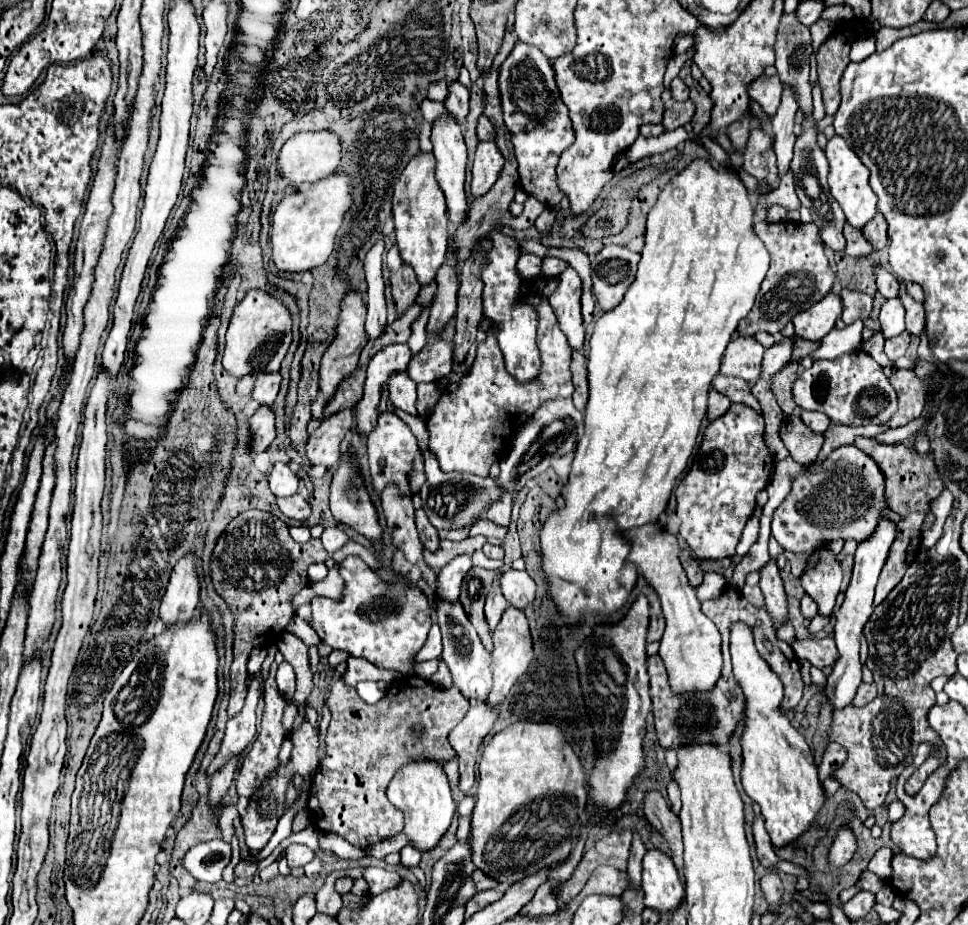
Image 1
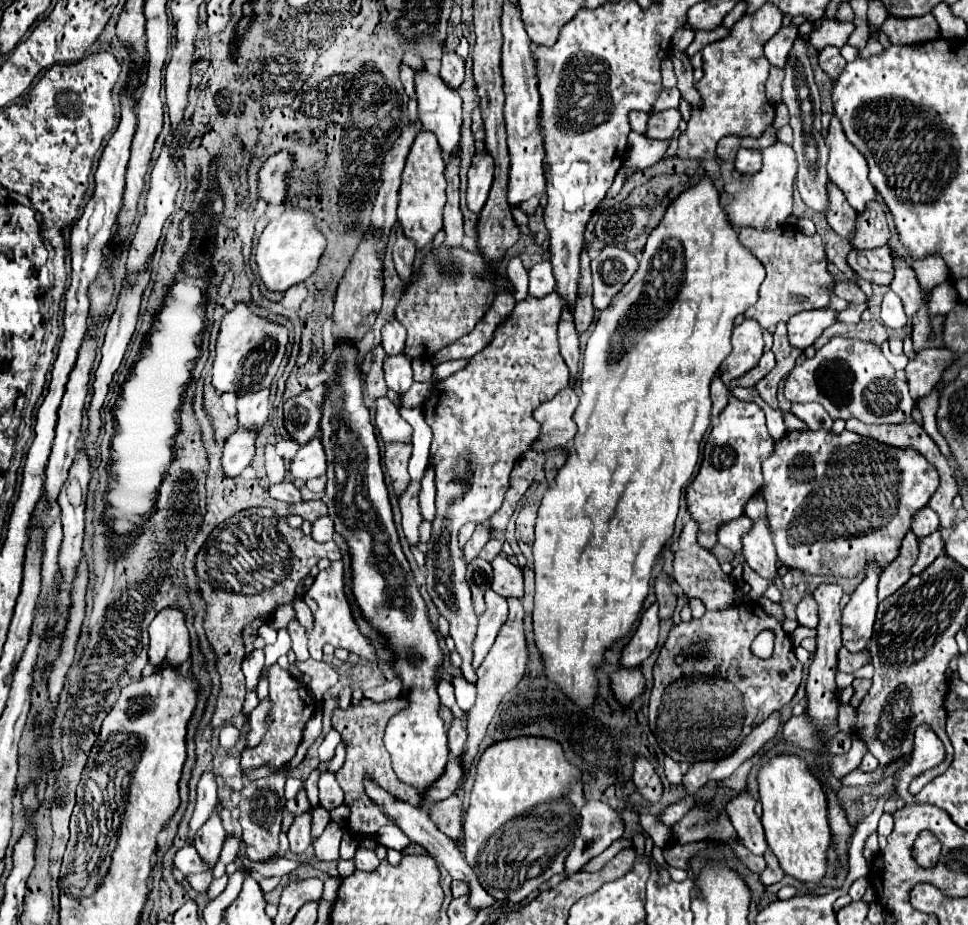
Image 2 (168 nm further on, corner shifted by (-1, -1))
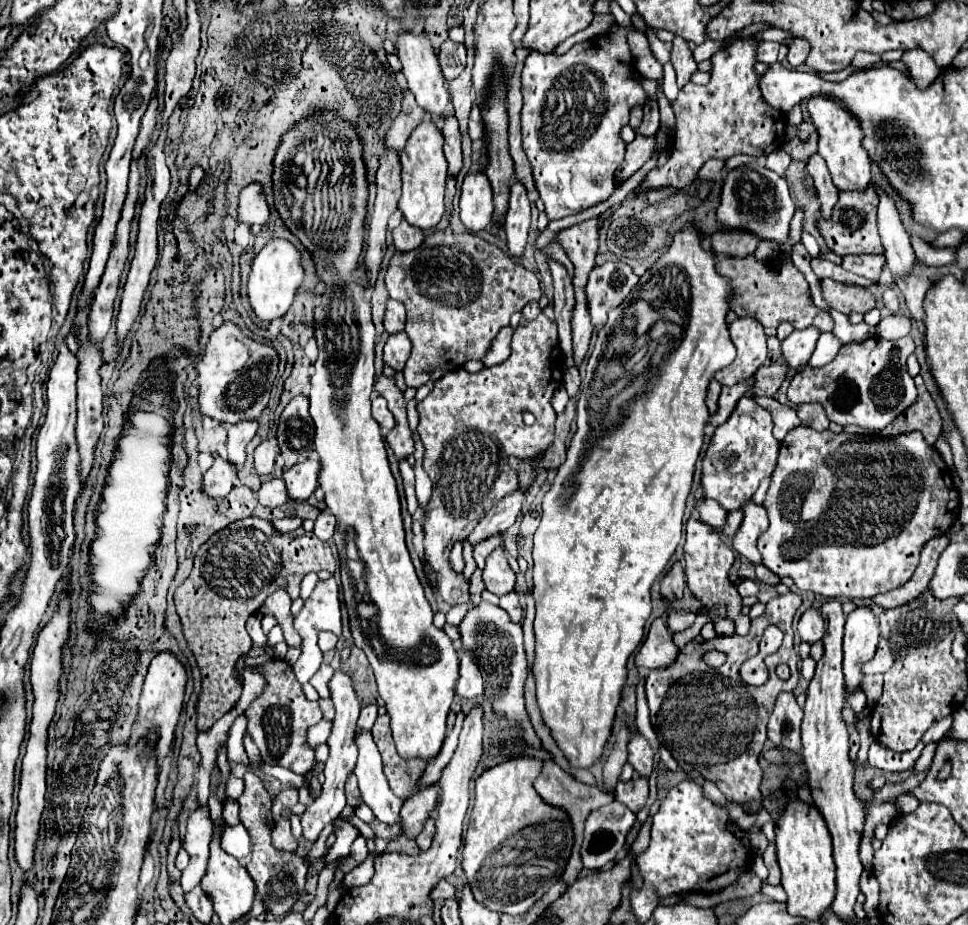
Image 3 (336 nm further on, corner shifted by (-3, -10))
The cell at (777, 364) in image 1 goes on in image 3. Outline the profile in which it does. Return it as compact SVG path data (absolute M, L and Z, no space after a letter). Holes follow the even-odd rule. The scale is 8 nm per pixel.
M752 378L744 380L744 382L738 384L738 386L722 388L722 394L720 394L720 400L718 400L718 412L710 418L710 422L712 422L714 426L722 424L722 422L732 414L732 410L734 410L736 404L738 404L738 400L750 392L750 386L752 386Z

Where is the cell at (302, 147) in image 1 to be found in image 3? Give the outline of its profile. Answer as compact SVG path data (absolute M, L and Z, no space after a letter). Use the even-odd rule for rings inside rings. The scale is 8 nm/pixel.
M252 182L240 192L238 216L240 216L240 222L266 224L266 220L270 216L270 210L268 210L268 202L262 194L262 184L260 182Z

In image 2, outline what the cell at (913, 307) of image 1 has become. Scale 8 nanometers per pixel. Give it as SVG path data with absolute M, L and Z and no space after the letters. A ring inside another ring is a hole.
M894 257L894 277L892 277L890 289L902 299L904 311L908 317L912 317L924 303L922 293L920 293L920 283L916 279L914 269L898 257Z

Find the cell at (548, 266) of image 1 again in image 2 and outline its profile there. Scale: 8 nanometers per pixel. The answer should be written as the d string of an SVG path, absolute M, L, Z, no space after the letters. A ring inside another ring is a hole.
M540 261L530 269L530 289L528 289L530 297L544 297L552 293L554 287L556 287L556 281L552 275L550 261Z

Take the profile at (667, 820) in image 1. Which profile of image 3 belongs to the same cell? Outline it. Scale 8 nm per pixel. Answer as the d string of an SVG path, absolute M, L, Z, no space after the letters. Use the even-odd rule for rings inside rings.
M636 736L628 744L628 764L636 770L640 778L650 778L652 768L654 768L654 752L648 746L644 736Z

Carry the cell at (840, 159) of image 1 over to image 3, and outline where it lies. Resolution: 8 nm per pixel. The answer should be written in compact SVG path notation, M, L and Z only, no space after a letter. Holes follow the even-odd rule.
M814 96L808 102L808 112L814 118L814 124L818 126L818 134L820 134L818 154L826 160L834 186L842 192L852 192L852 190L864 192L870 186L870 158L860 142L864 136L860 132L860 124L856 124L856 120L852 120L852 116L848 116L848 112L840 108L840 104L824 96Z

